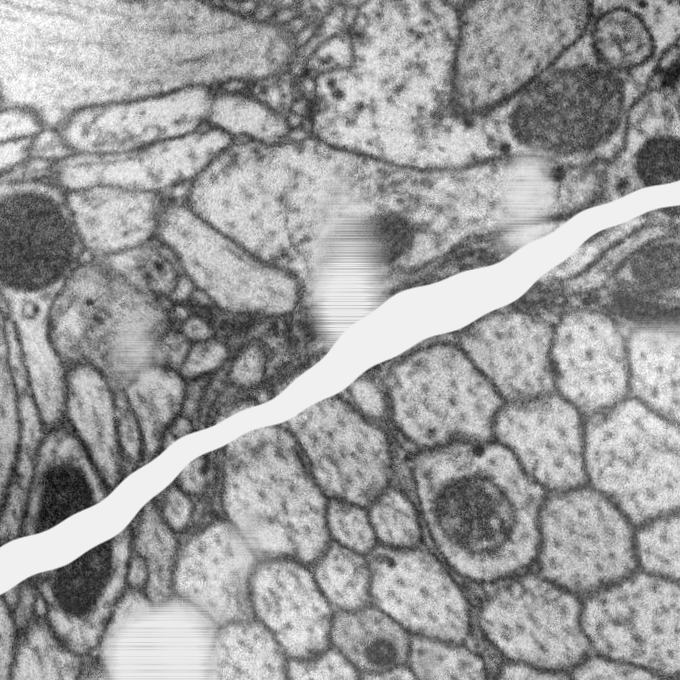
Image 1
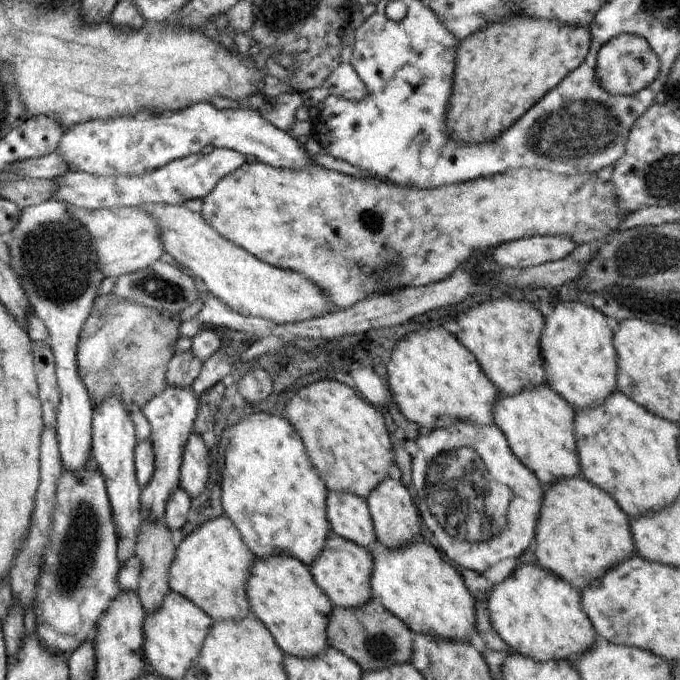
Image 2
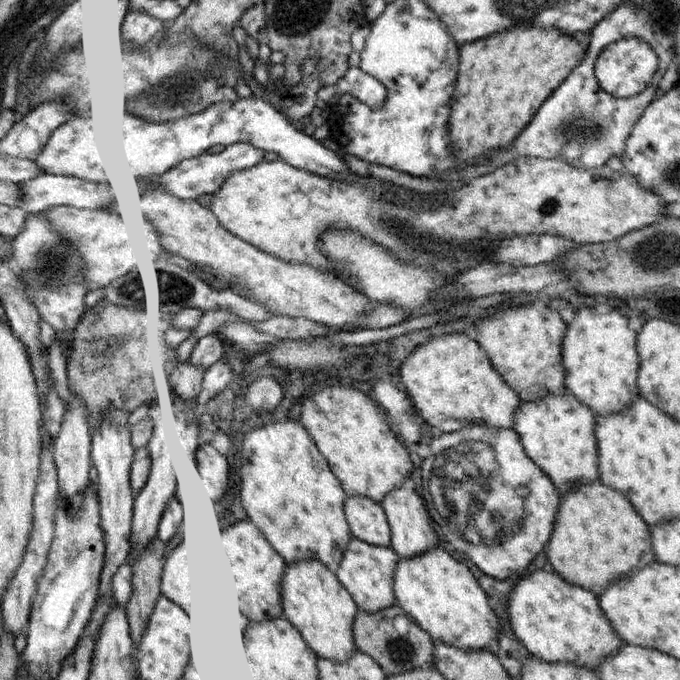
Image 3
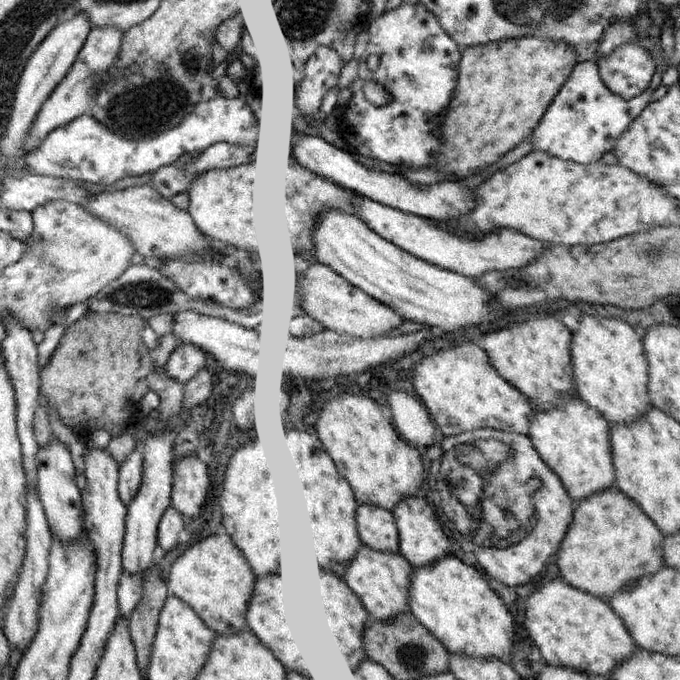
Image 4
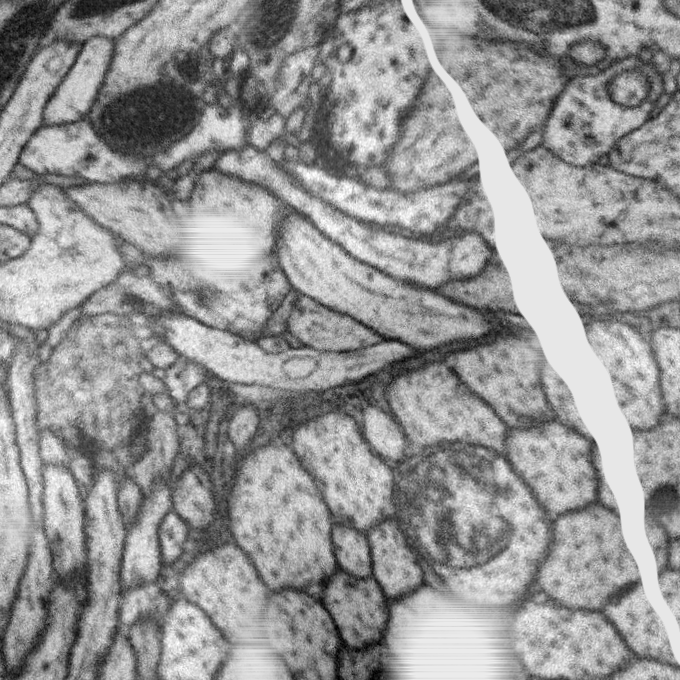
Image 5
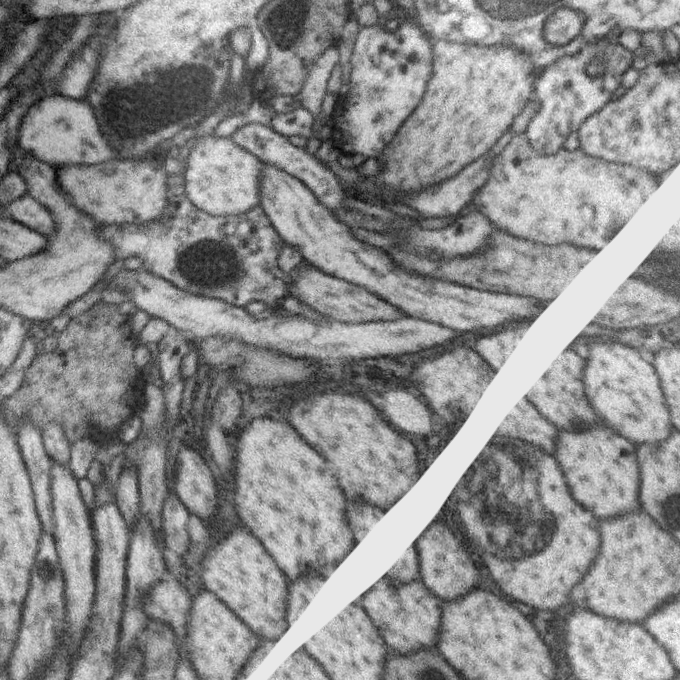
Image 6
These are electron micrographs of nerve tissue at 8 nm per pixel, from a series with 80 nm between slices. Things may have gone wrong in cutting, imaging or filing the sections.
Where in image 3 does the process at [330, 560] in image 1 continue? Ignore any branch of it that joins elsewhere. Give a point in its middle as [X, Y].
[367, 572]

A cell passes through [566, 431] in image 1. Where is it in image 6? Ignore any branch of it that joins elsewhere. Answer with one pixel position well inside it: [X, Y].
[602, 467]

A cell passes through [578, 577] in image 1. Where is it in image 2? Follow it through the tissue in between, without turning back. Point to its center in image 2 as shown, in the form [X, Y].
[582, 534]

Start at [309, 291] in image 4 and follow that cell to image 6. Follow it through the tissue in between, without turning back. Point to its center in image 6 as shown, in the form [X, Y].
[336, 299]

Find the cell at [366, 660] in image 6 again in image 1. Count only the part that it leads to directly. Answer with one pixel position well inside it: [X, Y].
[284, 596]

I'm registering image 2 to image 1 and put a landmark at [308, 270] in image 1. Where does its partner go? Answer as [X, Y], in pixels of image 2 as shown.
[316, 282]

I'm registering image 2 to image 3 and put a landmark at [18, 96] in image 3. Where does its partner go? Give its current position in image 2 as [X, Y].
[34, 93]

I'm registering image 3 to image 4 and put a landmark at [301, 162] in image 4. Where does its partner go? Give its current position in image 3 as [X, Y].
[297, 162]

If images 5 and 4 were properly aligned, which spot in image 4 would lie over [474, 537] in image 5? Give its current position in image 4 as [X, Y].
[508, 520]

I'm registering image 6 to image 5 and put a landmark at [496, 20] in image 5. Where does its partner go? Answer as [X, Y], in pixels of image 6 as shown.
[483, 18]

